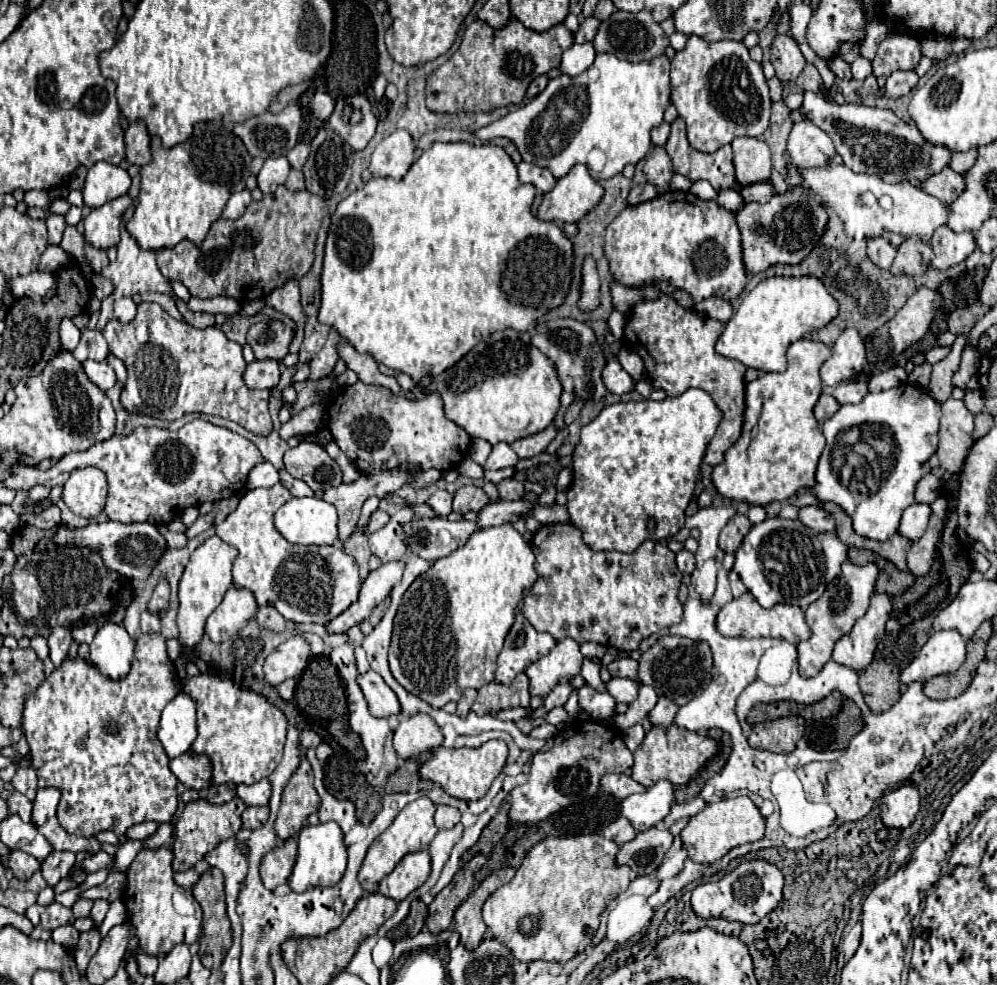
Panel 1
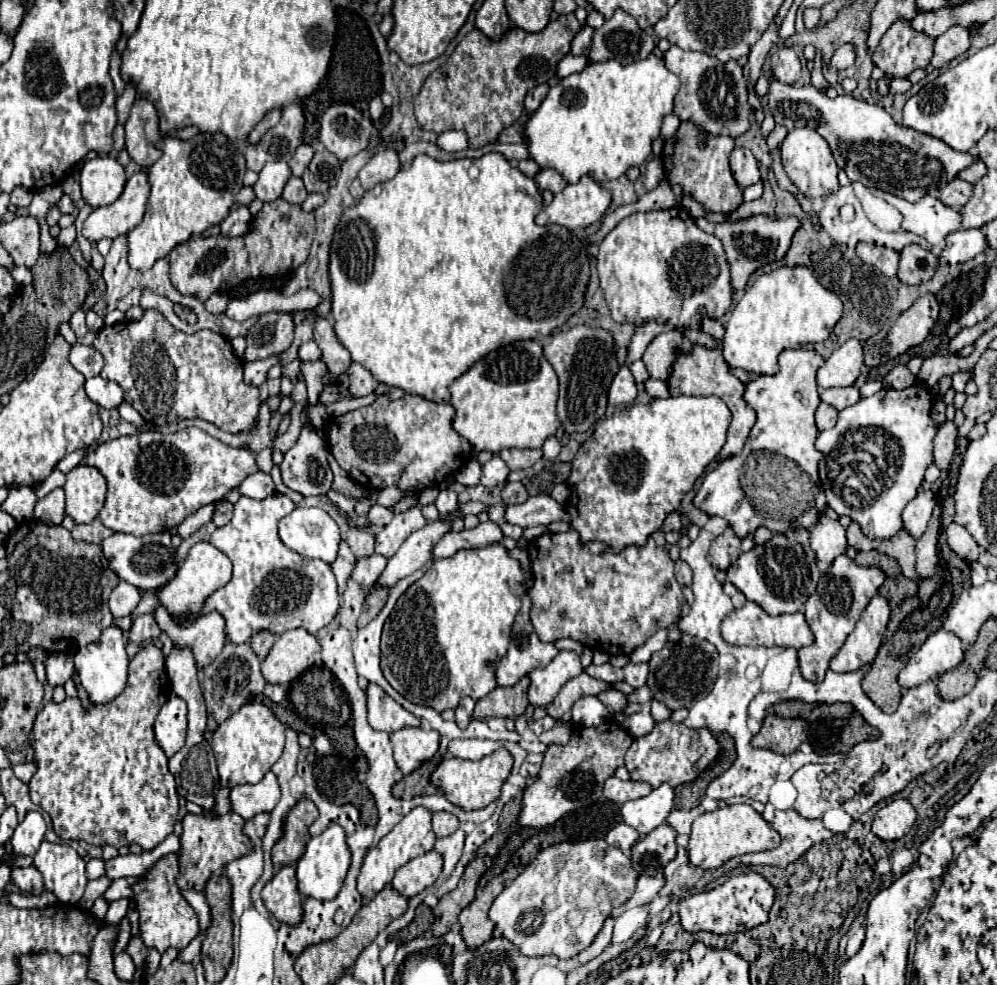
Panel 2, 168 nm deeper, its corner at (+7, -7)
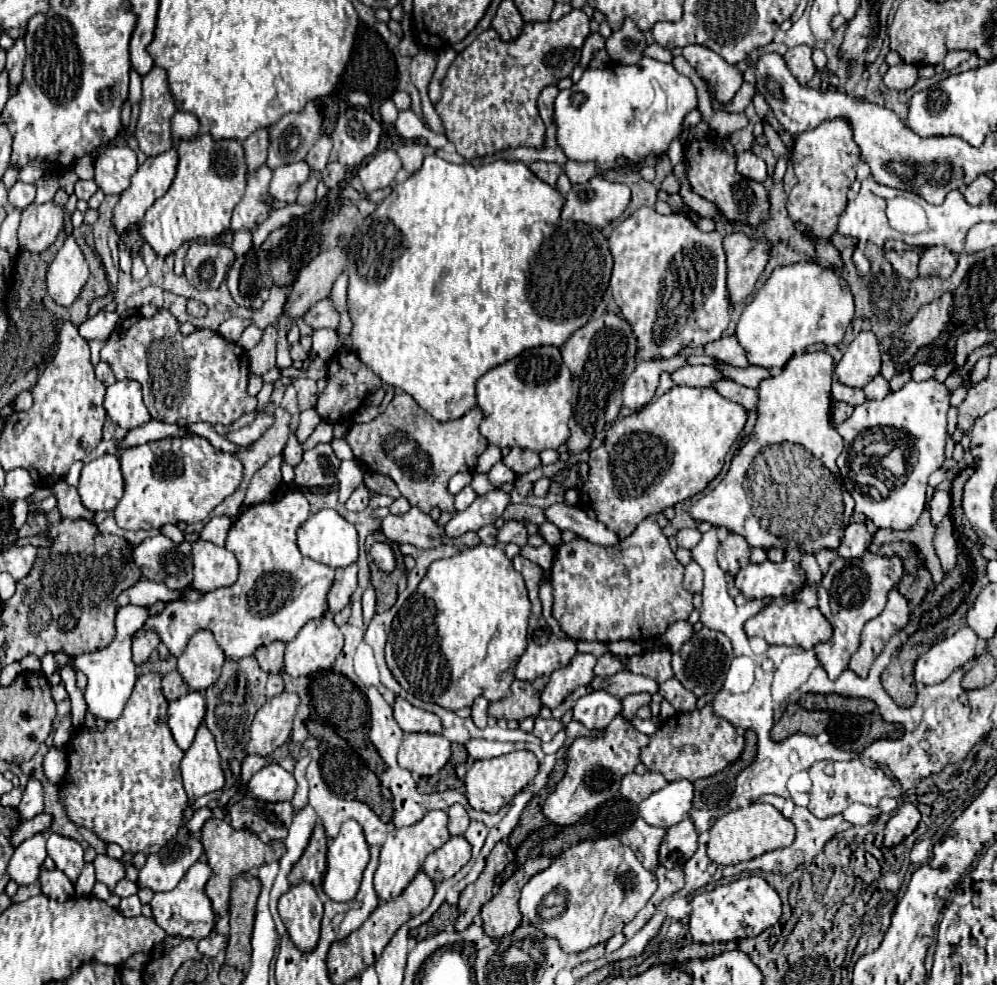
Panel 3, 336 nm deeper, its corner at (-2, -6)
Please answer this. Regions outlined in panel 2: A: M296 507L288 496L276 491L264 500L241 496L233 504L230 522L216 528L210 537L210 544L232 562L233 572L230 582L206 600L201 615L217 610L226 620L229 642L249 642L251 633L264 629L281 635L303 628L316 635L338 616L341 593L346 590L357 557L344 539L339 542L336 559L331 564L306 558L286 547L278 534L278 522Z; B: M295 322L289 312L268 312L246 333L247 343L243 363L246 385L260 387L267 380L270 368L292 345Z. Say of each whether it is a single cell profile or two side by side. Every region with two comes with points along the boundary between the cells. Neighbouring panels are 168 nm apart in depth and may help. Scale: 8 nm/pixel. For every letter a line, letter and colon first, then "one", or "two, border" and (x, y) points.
A: two, border (331, 564), (330, 566), (337, 583), (337, 590), (340, 593)
B: two, border (278, 357), (270, 355), (262, 359), (245, 361)

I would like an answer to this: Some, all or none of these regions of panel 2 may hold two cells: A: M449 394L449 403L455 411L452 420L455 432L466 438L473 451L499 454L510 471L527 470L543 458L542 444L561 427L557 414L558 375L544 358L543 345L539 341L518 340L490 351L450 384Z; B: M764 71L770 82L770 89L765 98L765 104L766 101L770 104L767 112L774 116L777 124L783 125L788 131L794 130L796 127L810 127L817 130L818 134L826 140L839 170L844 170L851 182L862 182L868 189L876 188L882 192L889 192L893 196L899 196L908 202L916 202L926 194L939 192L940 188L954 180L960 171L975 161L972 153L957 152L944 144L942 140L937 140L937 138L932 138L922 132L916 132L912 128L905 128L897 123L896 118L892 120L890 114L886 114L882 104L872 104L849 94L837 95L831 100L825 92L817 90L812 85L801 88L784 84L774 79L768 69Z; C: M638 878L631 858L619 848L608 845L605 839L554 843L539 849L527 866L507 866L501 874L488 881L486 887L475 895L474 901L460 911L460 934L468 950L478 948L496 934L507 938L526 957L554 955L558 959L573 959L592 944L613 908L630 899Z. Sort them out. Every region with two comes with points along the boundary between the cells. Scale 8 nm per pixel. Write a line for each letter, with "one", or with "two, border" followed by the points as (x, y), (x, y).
A: two, border (540, 448), (506, 447), (499, 453)
B: one
C: two, border (523, 867), (520, 873), (489, 905), (487, 918), (494, 928), (494, 934)

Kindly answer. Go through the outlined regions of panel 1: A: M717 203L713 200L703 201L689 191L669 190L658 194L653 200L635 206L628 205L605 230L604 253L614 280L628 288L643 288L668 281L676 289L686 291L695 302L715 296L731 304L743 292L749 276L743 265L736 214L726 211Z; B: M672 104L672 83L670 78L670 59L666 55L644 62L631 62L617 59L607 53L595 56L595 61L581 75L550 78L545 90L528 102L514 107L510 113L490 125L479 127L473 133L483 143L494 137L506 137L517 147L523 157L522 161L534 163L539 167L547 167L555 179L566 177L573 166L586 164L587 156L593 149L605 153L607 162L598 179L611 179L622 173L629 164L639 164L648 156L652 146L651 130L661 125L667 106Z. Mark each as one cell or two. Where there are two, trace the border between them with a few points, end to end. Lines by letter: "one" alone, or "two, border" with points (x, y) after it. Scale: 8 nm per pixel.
A: one
B: one

